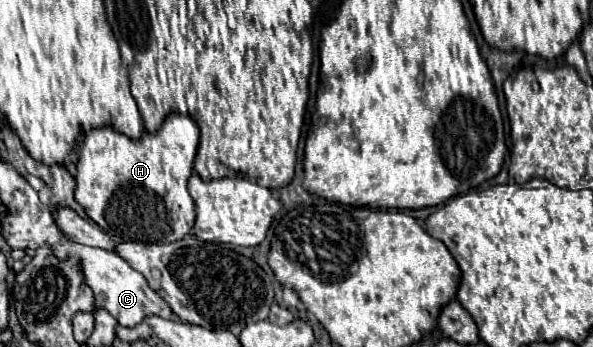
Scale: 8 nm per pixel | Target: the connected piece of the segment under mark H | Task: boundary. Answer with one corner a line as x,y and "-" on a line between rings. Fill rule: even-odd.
170,112
158,132
128,138
112,126
92,128
78,144
76,202
116,242
176,242
194,226
194,202
186,182
198,148
196,122

